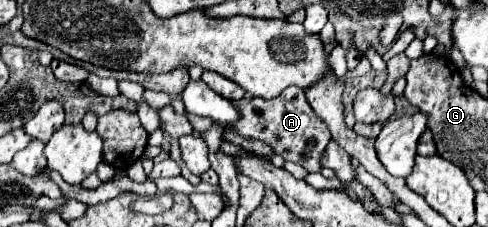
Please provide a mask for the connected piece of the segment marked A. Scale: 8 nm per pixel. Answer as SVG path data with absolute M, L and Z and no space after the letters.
M289 86L289 90L285 90L281 96L271 100L253 98L245 106L239 106L239 110L241 110L241 122L233 126L239 134L243 134L245 138L267 142L275 150L275 154L283 156L285 160L301 164L309 172L321 170L317 158L321 156L321 150L325 150L327 142L331 140L331 134L325 122L321 122L319 116L309 106L305 92L299 86Z

